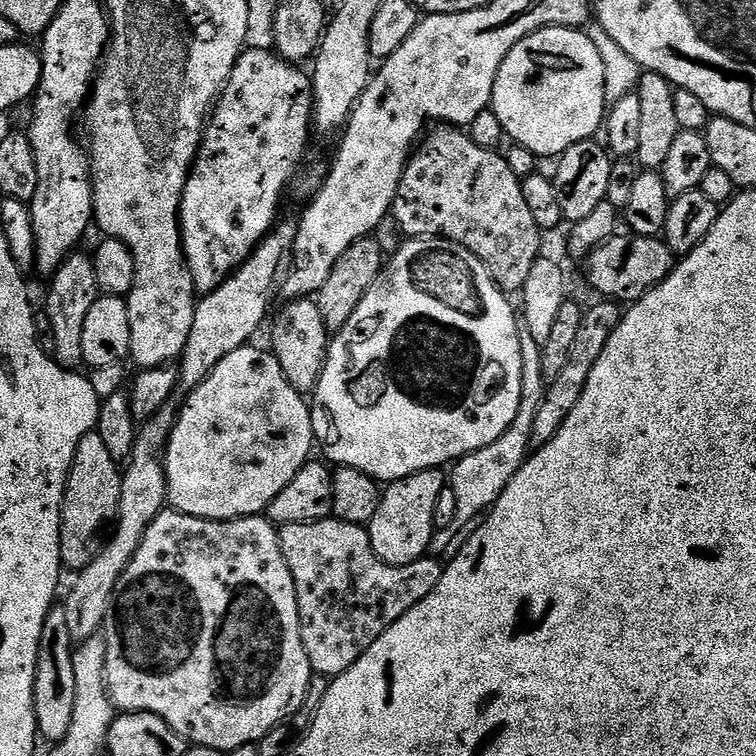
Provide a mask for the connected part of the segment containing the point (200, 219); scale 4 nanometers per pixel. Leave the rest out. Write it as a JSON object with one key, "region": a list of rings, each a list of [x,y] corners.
{"region":[[[251,48],[241,52],[223,92],[220,93],[220,99],[216,101],[210,113],[210,119],[204,130],[204,139],[200,141],[200,149],[196,160],[192,163],[192,173],[188,176],[180,203],[180,240],[184,243],[184,263],[187,264],[196,291],[200,294],[212,292],[221,282],[227,280],[247,260],[248,255],[264,241],[264,237],[276,227],[278,217],[281,215],[280,203],[284,200],[284,191],[291,186],[292,179],[295,178],[296,171],[299,170],[300,163],[308,152],[308,128],[310,132],[313,127],[312,81],[309,73],[305,69],[304,72],[300,69],[303,67],[283,60],[275,51],[267,52],[264,48]]]}

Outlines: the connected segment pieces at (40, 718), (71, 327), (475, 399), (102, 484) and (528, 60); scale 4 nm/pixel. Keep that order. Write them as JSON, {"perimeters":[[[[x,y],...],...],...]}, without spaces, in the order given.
{"perimeters":[[[[53,606],[50,614],[46,614],[46,623],[42,626],[42,638],[38,646],[38,666],[34,678],[34,714],[36,715],[36,730],[41,737],[49,741],[49,745],[56,745],[70,734],[70,722],[74,719],[74,641],[70,638],[66,610],[63,606]]],[[[73,254],[62,262],[62,266],[50,277],[52,285],[48,288],[48,305],[50,325],[55,337],[54,359],[62,368],[76,370],[84,364],[82,354],[82,326],[86,322],[86,313],[94,306],[96,297],[101,295],[98,278],[94,278],[94,262],[91,255]]],[[[408,238],[397,247],[395,252],[391,253],[390,259],[385,263],[374,286],[370,286],[370,290],[366,290],[362,302],[358,302],[358,310],[354,310],[354,314],[350,314],[350,322],[346,322],[346,326],[342,326],[342,330],[331,337],[328,357],[324,363],[320,381],[316,391],[310,396],[312,434],[315,443],[319,447],[320,444],[324,447],[325,454],[323,453],[323,455],[333,465],[362,470],[367,476],[374,477],[377,482],[401,480],[410,474],[431,468],[443,469],[444,464],[451,465],[463,456],[469,456],[474,450],[482,450],[482,446],[490,446],[490,442],[494,442],[498,438],[502,438],[502,434],[506,434],[510,422],[514,422],[514,414],[518,414],[518,402],[522,402],[522,346],[518,342],[518,330],[521,325],[518,323],[517,309],[516,312],[512,309],[512,304],[508,301],[511,299],[493,282],[486,266],[478,257],[469,252],[466,252],[466,266],[472,269],[472,279],[478,286],[478,294],[482,294],[484,313],[481,316],[469,318],[469,316],[451,312],[449,308],[436,304],[436,300],[428,300],[428,296],[423,296],[421,292],[412,292],[412,283],[408,281],[410,261],[418,258],[421,250],[431,248],[431,240]]],[[[94,430],[86,433],[82,442],[78,442],[74,462],[68,471],[60,511],[60,563],[65,569],[72,568],[73,573],[80,572],[104,551],[105,541],[96,540],[96,535],[116,519],[122,498],[121,479],[121,465],[110,458],[106,442],[102,442],[102,438]]],[[[543,28],[540,32],[535,32],[526,38],[522,38],[522,42],[518,42],[514,46],[514,50],[510,50],[510,54],[506,54],[506,62],[502,62],[502,70],[498,70],[498,78],[494,82],[490,110],[496,115],[498,122],[502,122],[504,135],[509,141],[521,144],[523,148],[530,150],[538,158],[544,158],[544,156],[559,158],[568,147],[574,146],[575,143],[582,142],[583,140],[593,139],[597,135],[595,132],[599,128],[601,131],[602,125],[606,120],[605,90],[606,77],[602,71],[602,57],[598,55],[594,42],[590,42],[587,31],[578,28]]]]}

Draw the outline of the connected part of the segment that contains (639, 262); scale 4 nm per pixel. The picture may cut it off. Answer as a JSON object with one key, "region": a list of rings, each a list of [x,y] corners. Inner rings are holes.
{"region":[[[617,234],[588,253],[586,263],[588,263],[588,284],[597,292],[597,297],[607,298],[613,302],[625,302],[624,300],[635,302],[641,300],[649,290],[659,286],[672,273],[674,254],[668,249],[663,239],[654,236]]]}

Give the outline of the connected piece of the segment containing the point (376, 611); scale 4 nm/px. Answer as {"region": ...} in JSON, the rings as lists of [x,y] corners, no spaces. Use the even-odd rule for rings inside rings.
{"region":[[[329,518],[313,524],[285,524],[279,533],[282,554],[286,558],[286,566],[290,566],[298,594],[302,646],[310,658],[313,673],[318,676],[335,678],[350,670],[350,666],[354,666],[354,662],[358,662],[358,658],[362,658],[378,638],[382,638],[389,626],[418,606],[418,602],[438,586],[445,570],[445,565],[436,558],[415,560],[406,566],[390,566],[382,562],[374,554],[368,529],[362,524]]]}

